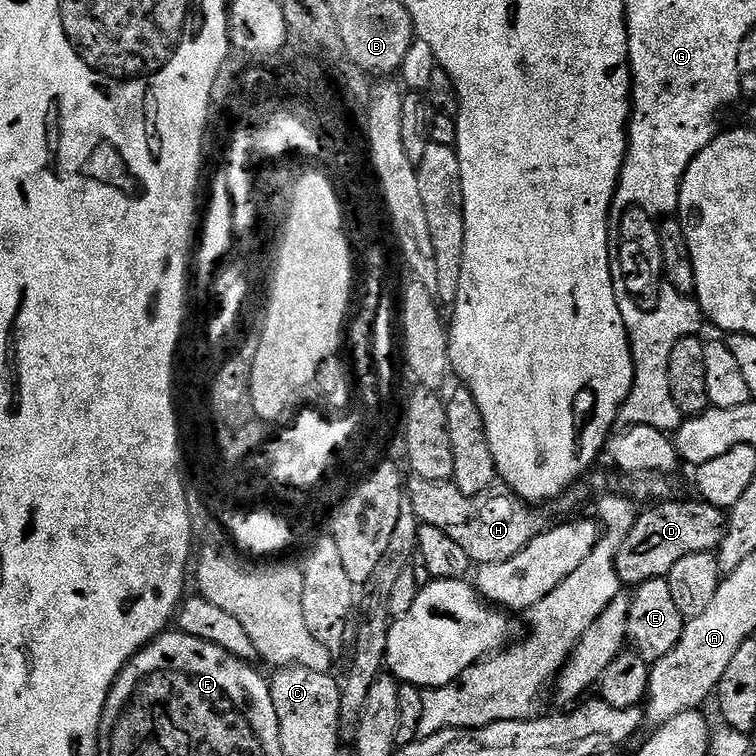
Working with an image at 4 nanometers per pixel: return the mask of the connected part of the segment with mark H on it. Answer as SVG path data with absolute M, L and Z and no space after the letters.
M412 476L407 481L406 493L411 497L414 514L423 526L434 526L434 530L442 530L466 550L473 565L501 564L514 558L526 546L539 536L542 531L540 516L531 512L529 505L515 495L467 496L458 490L455 484L435 484L420 476Z

